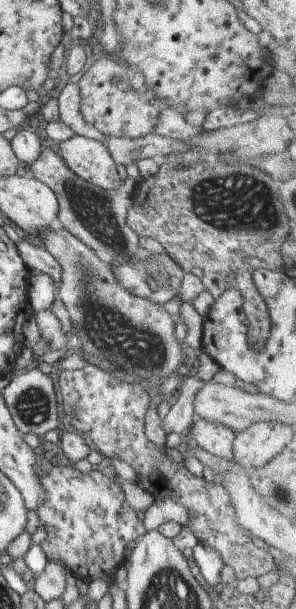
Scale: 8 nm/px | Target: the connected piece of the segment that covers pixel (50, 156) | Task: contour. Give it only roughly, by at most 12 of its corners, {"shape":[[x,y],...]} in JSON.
{"shape":[[45,145],[28,167],[57,198],[63,230],[126,265],[132,178],[114,191],[77,177]]}

